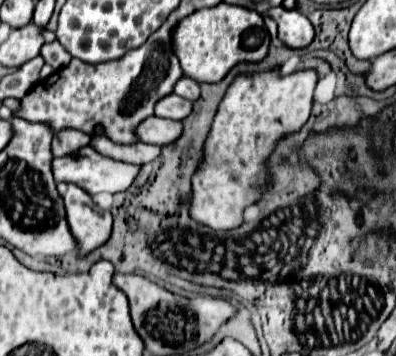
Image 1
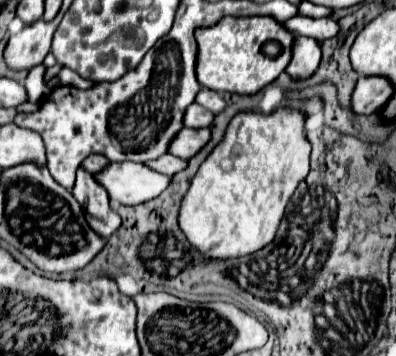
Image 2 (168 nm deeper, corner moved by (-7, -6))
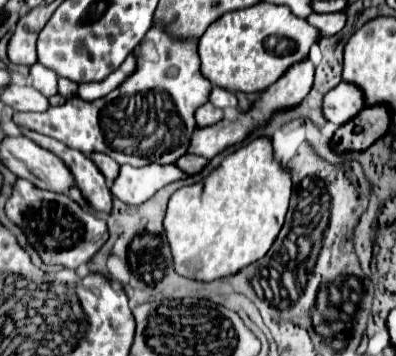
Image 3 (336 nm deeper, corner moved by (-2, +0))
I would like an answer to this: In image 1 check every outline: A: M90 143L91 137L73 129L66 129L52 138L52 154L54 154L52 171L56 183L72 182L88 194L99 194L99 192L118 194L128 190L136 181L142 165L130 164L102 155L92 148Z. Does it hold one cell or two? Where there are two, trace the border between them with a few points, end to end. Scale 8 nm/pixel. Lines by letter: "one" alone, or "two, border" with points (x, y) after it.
A: two, border (89, 145), (81, 148), (74, 154), (54, 157)

